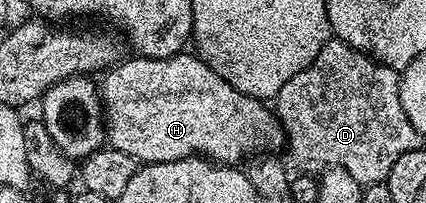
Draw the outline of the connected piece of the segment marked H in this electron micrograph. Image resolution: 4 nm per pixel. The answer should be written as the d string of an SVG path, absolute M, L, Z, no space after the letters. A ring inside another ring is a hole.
M180 52L174 54L171 58L144 58L142 56L131 56L126 60L120 61L114 68L106 71L102 75L103 86L101 82L101 106L107 109L107 118L105 117L105 138L109 143L110 149L120 150L129 156L133 156L136 163L150 164L153 162L172 162L173 160L181 160L182 158L201 157L206 158L216 164L239 164L246 154L250 156L263 156L268 152L279 152L275 150L283 150L285 146L285 133L283 126L279 122L278 117L270 105L264 104L260 99L253 96L245 96L241 92L237 92L237 88L233 88L233 84L229 84L221 76L217 76L217 72L213 72L213 68L209 68L209 64L205 64L202 58L194 53Z

